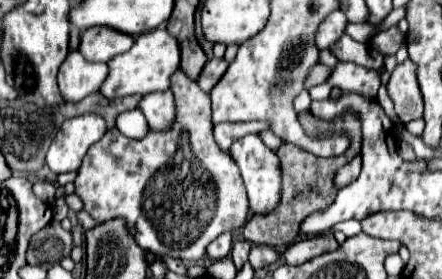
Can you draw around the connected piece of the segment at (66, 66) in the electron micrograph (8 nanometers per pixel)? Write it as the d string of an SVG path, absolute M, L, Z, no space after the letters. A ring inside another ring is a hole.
M71 52L59 68L59 90L65 102L79 102L97 92L109 74L107 64L87 62L81 52Z

